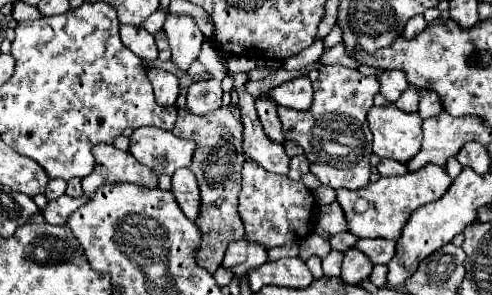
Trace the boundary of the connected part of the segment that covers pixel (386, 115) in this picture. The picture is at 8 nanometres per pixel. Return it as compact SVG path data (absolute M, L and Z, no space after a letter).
M396 106L372 108L368 126L374 136L374 154L402 164L420 152L422 118L418 112L402 112Z

